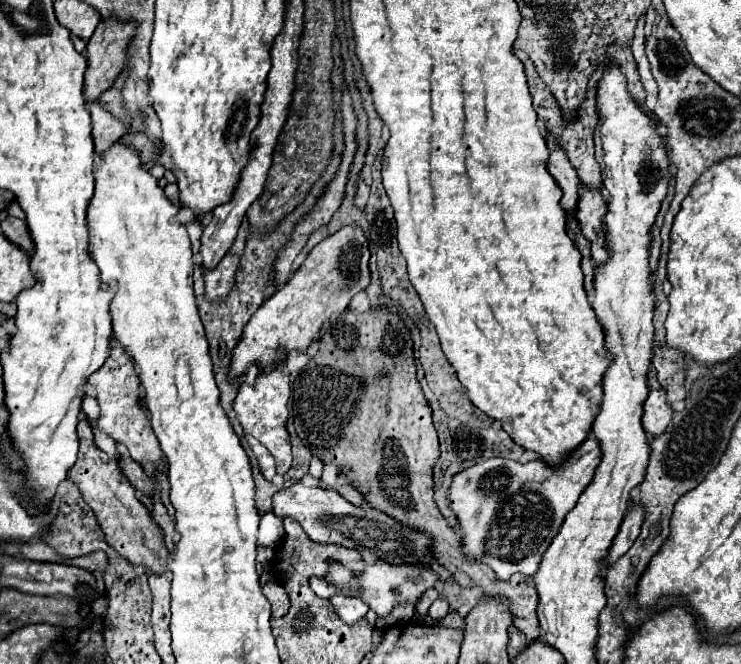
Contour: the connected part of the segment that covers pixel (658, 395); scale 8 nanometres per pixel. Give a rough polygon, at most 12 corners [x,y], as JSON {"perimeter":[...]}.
{"perimeter":[[648,371],[650,393],[644,401],[642,427],[660,435],[672,419],[666,393]]}

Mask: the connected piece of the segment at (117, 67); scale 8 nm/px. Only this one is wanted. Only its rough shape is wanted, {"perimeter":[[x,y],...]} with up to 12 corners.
{"perimeter":[[106,19],[88,41],[84,97],[96,101],[126,67],[134,23]]}

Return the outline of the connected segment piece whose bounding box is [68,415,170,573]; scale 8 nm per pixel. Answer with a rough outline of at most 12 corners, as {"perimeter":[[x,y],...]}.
{"perimeter":[[78,421],[68,479],[130,565],[168,569],[170,551],[118,463]]}

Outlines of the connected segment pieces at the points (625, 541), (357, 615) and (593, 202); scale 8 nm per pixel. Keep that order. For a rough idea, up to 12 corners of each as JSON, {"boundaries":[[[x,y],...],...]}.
{"boundaries":[[[632,507],[614,537],[606,567],[632,547],[640,533],[644,511]],[[332,595],[330,603],[346,625],[362,621],[368,605],[354,597]],[[580,185],[578,223],[592,243],[594,265],[612,257],[606,247],[606,201]]]}

